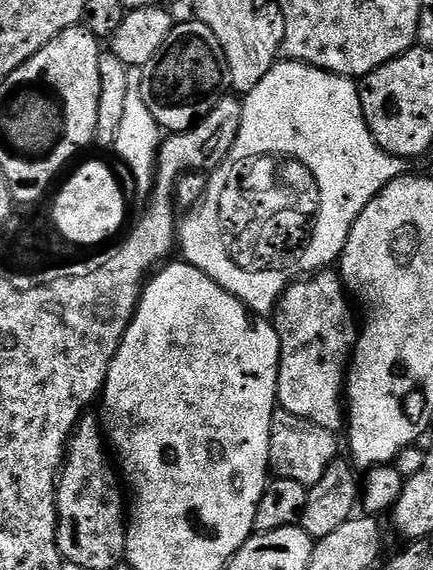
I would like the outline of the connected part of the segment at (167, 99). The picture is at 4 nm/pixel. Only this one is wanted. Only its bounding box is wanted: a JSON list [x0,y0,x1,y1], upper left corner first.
[140,20,228,134]

